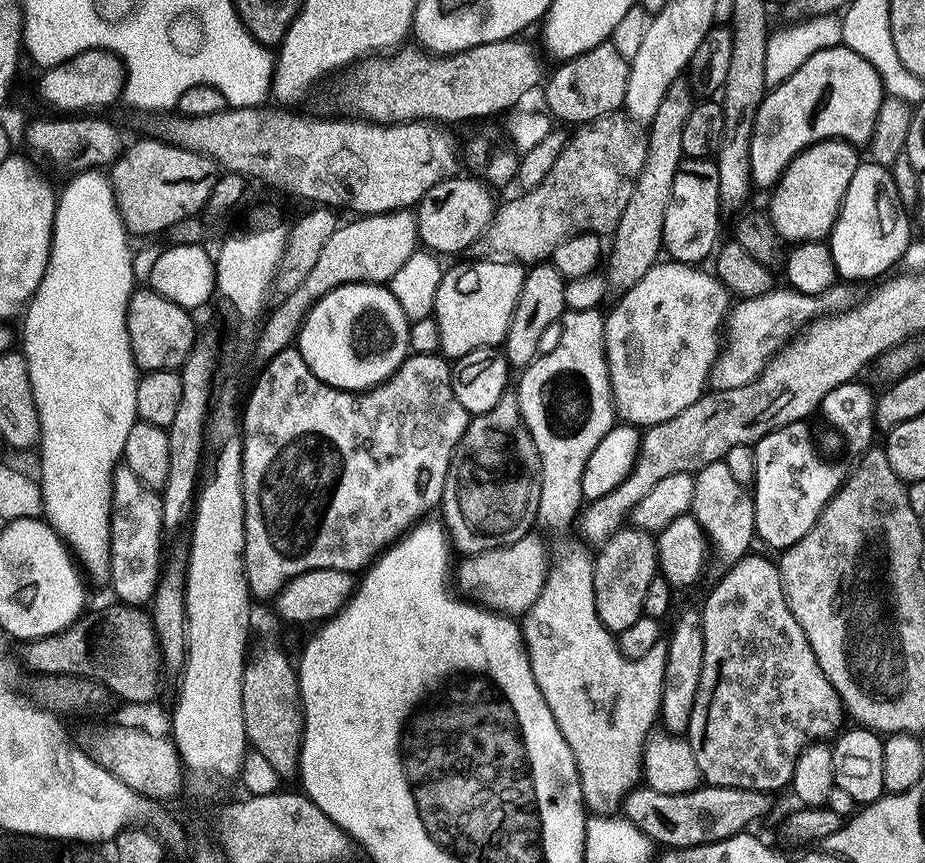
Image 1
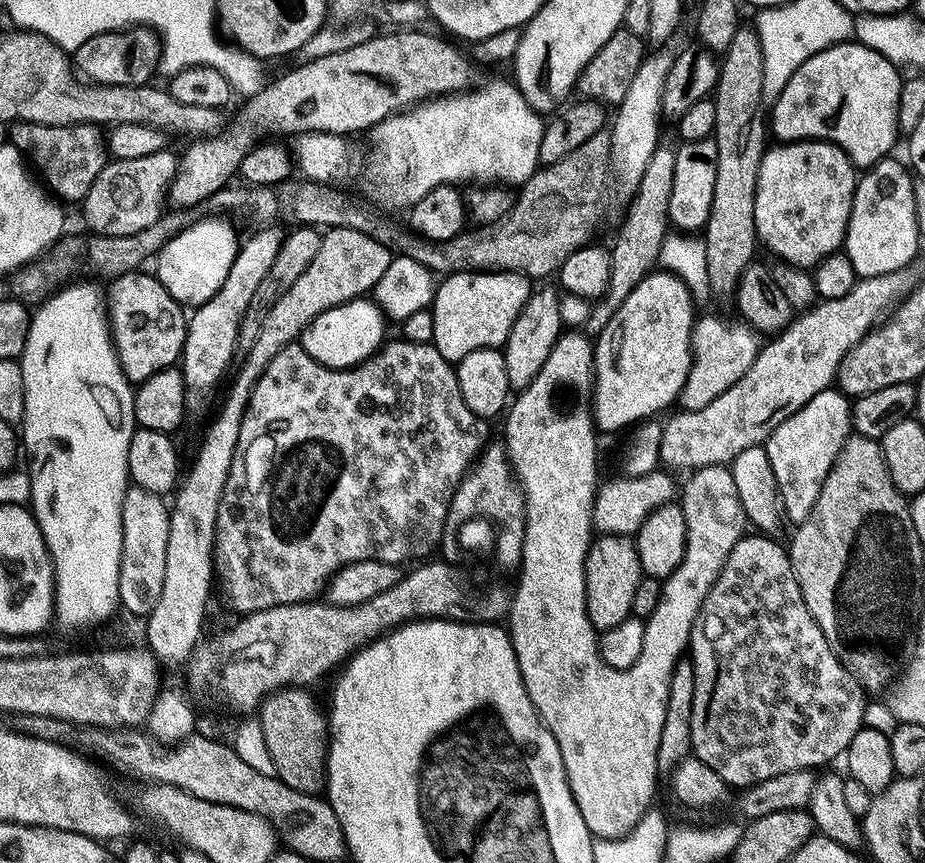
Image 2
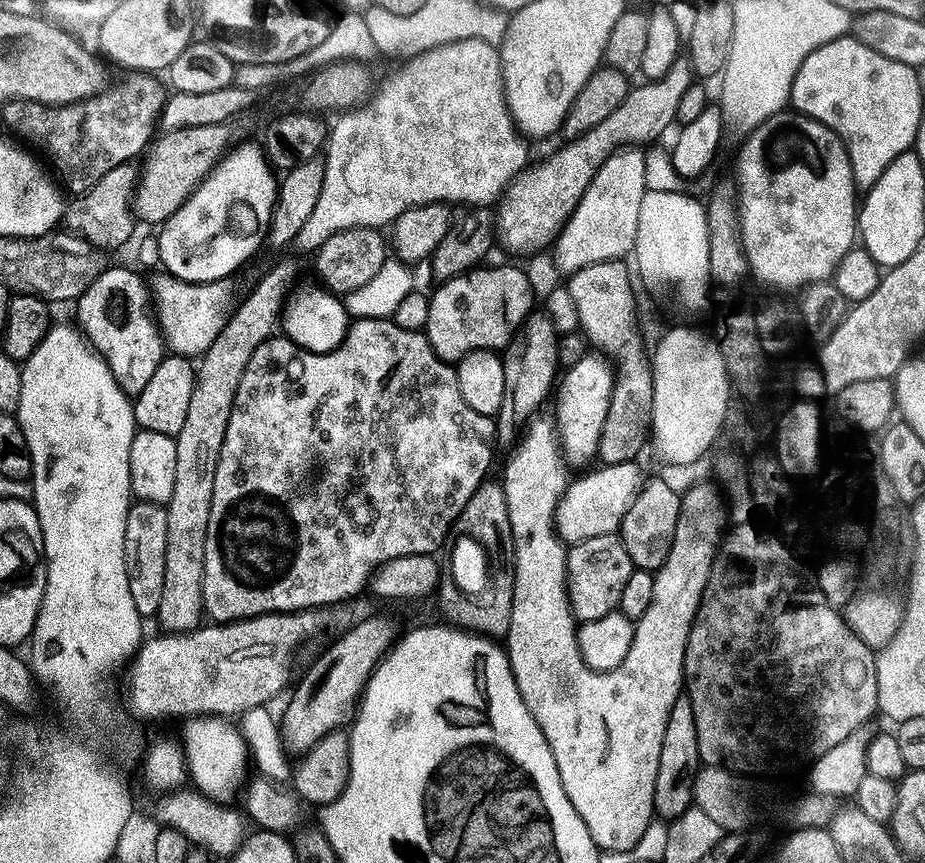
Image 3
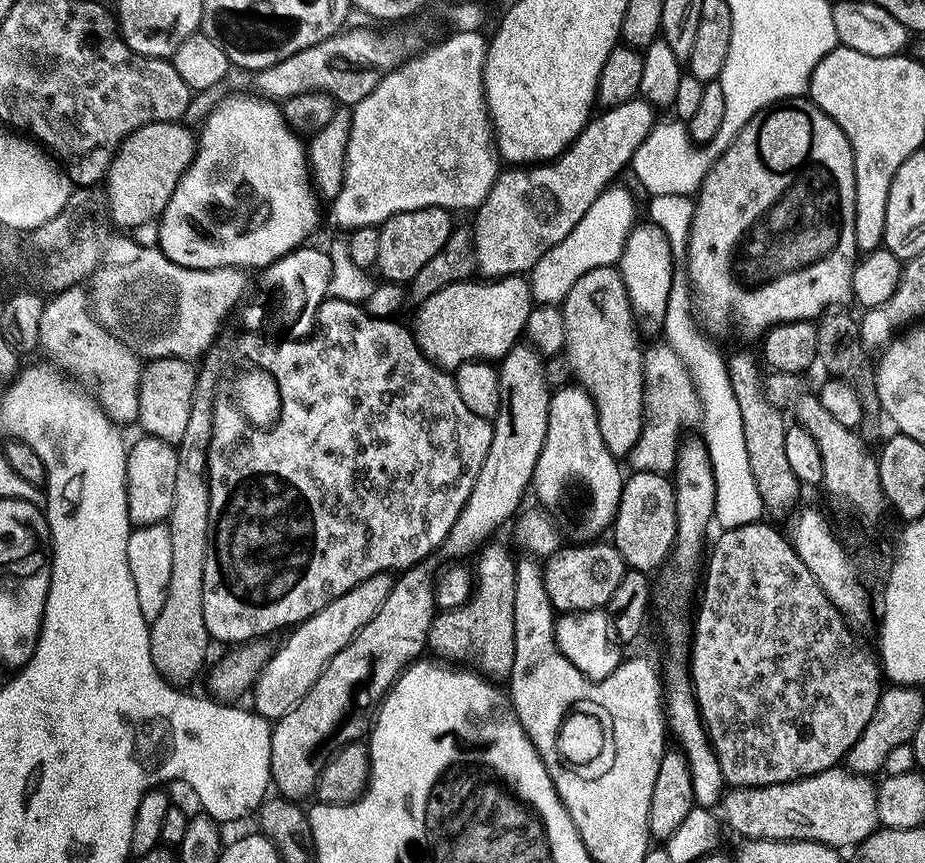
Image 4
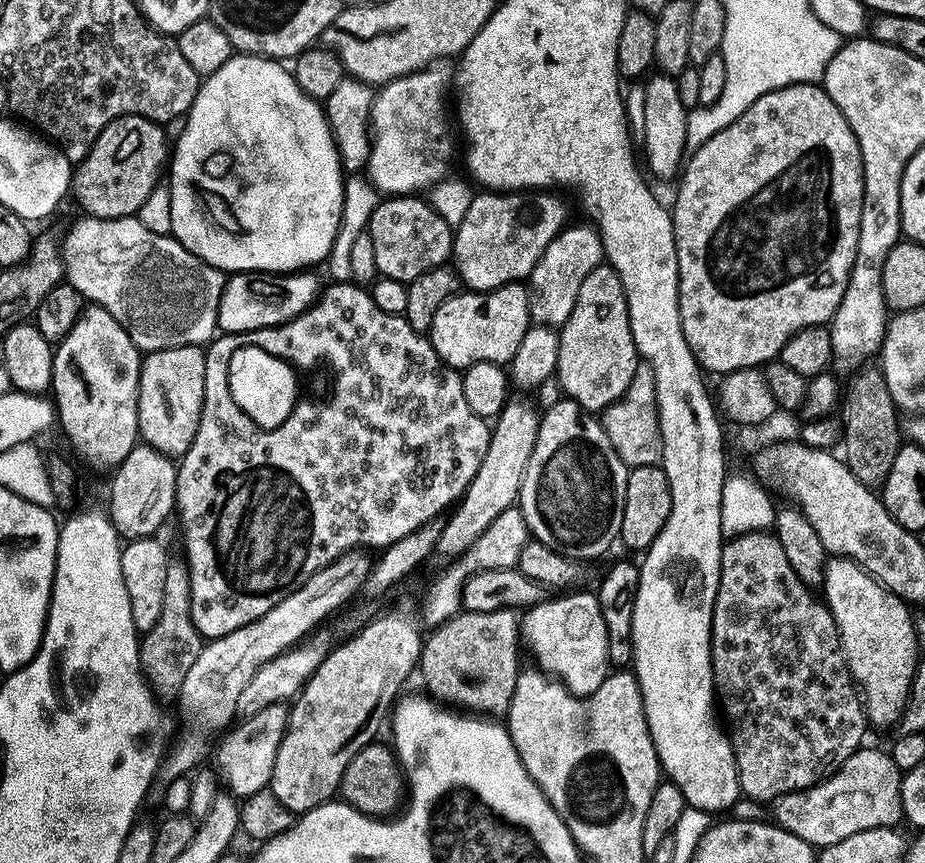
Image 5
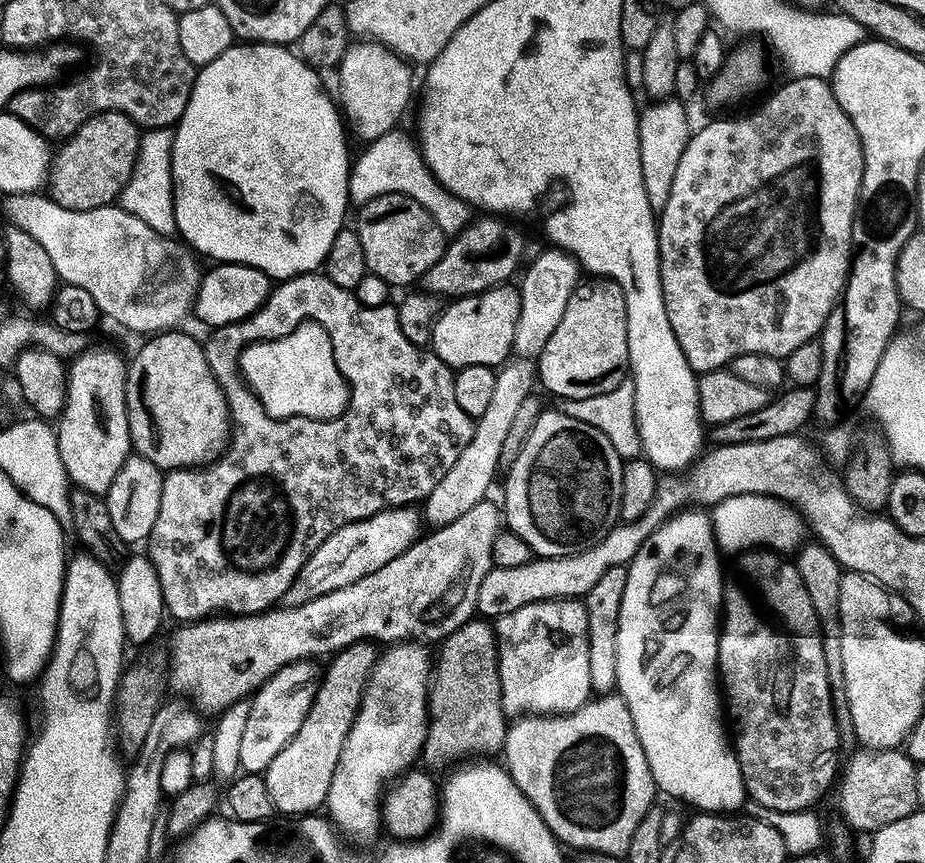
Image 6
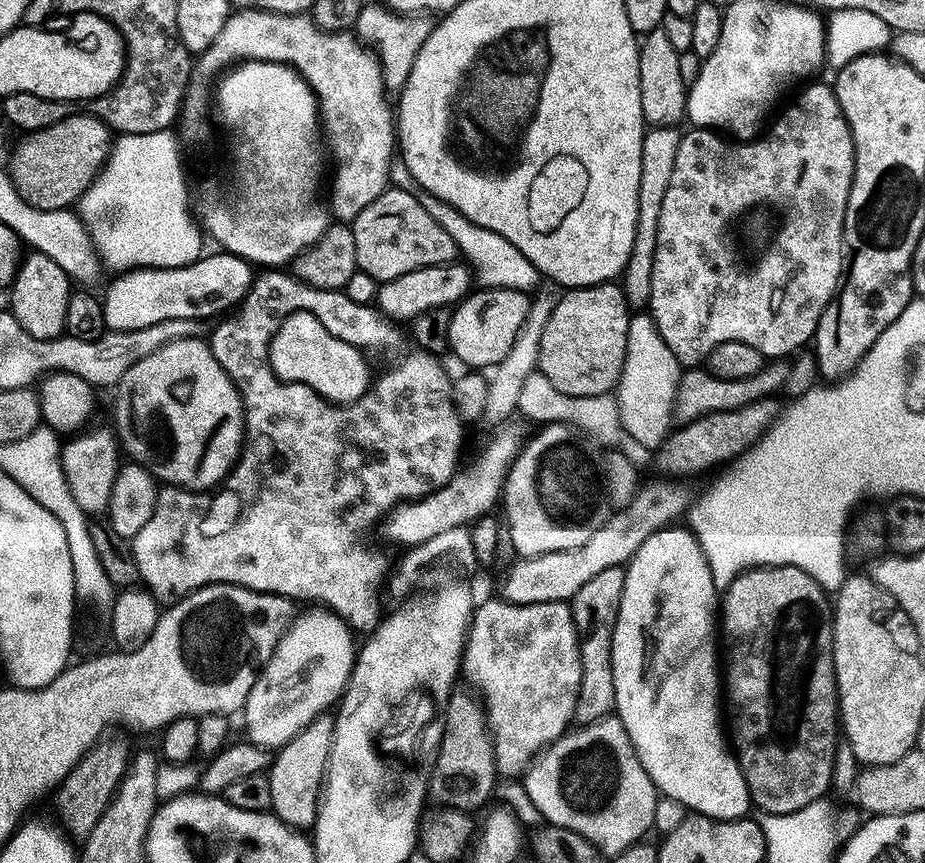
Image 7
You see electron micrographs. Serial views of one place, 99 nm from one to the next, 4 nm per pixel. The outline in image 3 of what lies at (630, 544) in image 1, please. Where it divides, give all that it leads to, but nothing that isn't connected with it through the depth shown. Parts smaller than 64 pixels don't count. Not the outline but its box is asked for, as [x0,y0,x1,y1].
[567,535,634,624]

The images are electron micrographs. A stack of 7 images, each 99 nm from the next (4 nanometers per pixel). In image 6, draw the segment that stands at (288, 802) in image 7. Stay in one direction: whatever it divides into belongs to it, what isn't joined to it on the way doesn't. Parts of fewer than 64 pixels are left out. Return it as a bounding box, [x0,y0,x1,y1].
[262,642,378,818]

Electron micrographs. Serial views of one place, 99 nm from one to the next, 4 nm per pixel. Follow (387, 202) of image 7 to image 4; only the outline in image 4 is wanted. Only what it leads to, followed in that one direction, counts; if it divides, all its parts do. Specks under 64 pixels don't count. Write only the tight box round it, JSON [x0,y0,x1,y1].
[375,208,454,282]

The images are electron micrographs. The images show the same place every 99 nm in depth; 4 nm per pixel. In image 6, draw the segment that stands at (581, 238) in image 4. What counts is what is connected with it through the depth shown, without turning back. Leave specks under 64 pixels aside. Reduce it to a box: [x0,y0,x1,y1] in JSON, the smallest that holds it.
[512,247,582,358]

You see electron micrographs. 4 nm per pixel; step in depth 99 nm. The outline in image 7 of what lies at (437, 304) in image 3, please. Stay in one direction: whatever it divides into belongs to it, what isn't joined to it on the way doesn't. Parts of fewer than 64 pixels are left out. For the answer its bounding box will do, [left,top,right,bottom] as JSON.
[448,288,531,370]

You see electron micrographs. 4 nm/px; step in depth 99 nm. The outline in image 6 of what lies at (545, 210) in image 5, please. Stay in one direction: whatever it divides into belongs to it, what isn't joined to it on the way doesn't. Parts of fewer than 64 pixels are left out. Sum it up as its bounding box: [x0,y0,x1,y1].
[422,214,524,298]

